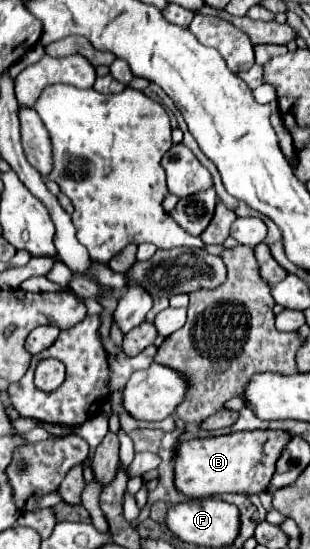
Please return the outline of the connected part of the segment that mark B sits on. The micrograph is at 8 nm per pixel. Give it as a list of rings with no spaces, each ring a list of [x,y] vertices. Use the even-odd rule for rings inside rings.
[[[254,429],[238,431],[208,439],[190,439],[178,445],[176,455],[176,487],[188,497],[202,499],[218,493],[262,493],[268,489],[274,465],[288,445],[292,435],[288,431]]]

